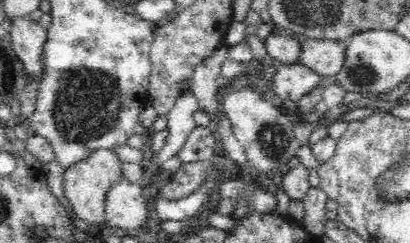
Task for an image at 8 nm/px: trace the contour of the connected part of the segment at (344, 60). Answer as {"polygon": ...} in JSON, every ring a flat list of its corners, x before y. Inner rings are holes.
{"polygon":[[308,38,303,43,302,64,326,78,336,77,348,63,348,46,340,40]]}

